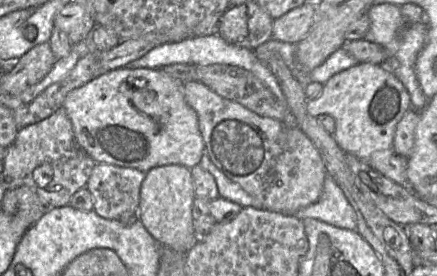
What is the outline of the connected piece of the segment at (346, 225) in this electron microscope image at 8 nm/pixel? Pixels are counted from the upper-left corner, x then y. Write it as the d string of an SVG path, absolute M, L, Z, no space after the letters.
M328 173L325 177L323 192L319 200L300 209L293 215L301 219L317 219L347 230L356 230L357 226L357 218L352 205L341 187Z

